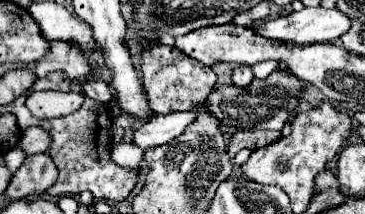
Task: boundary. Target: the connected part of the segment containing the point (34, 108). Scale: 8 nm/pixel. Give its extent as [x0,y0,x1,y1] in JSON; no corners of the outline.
[27,67,101,119]

